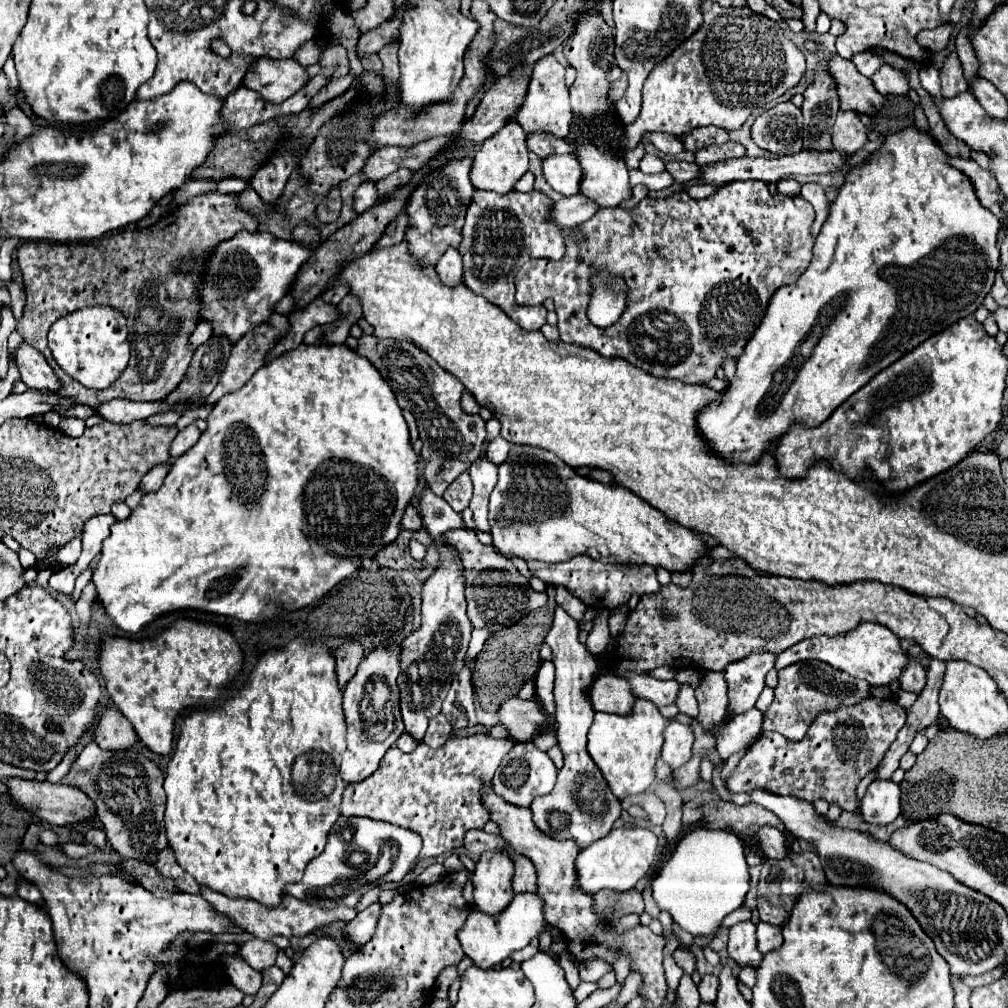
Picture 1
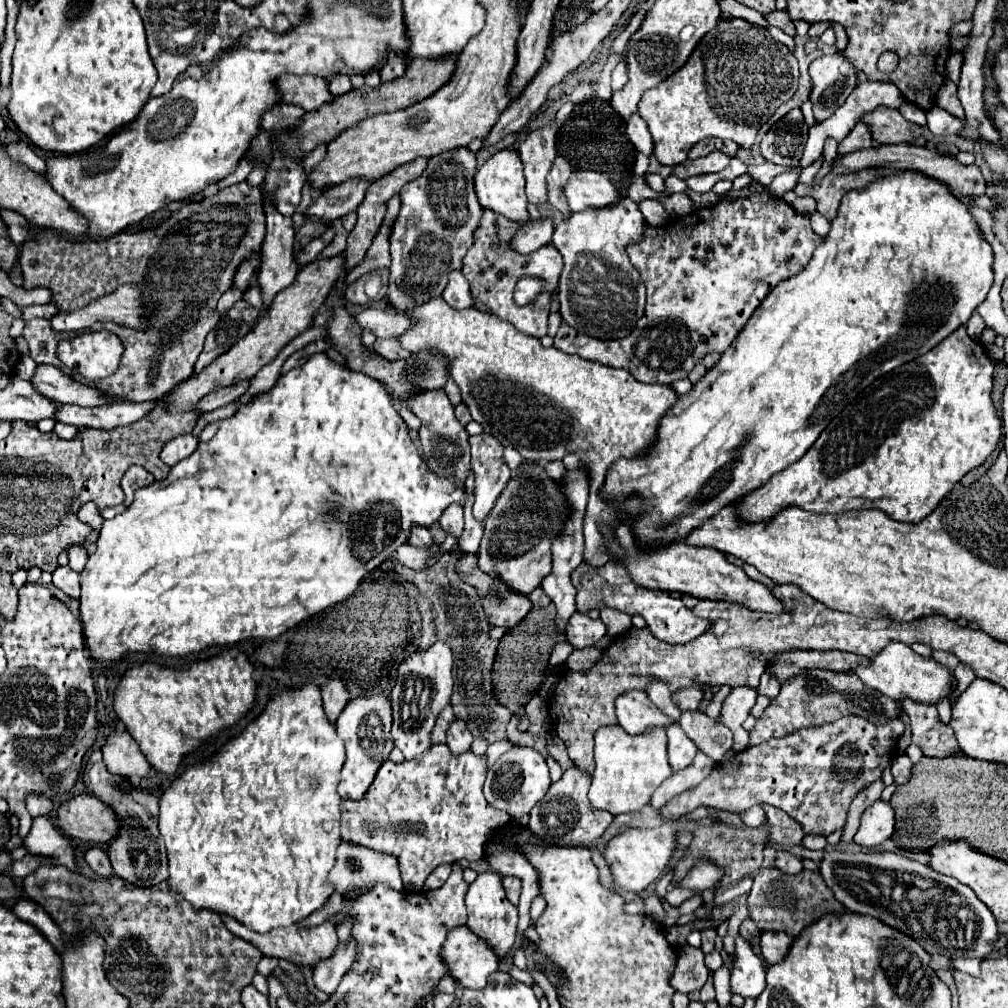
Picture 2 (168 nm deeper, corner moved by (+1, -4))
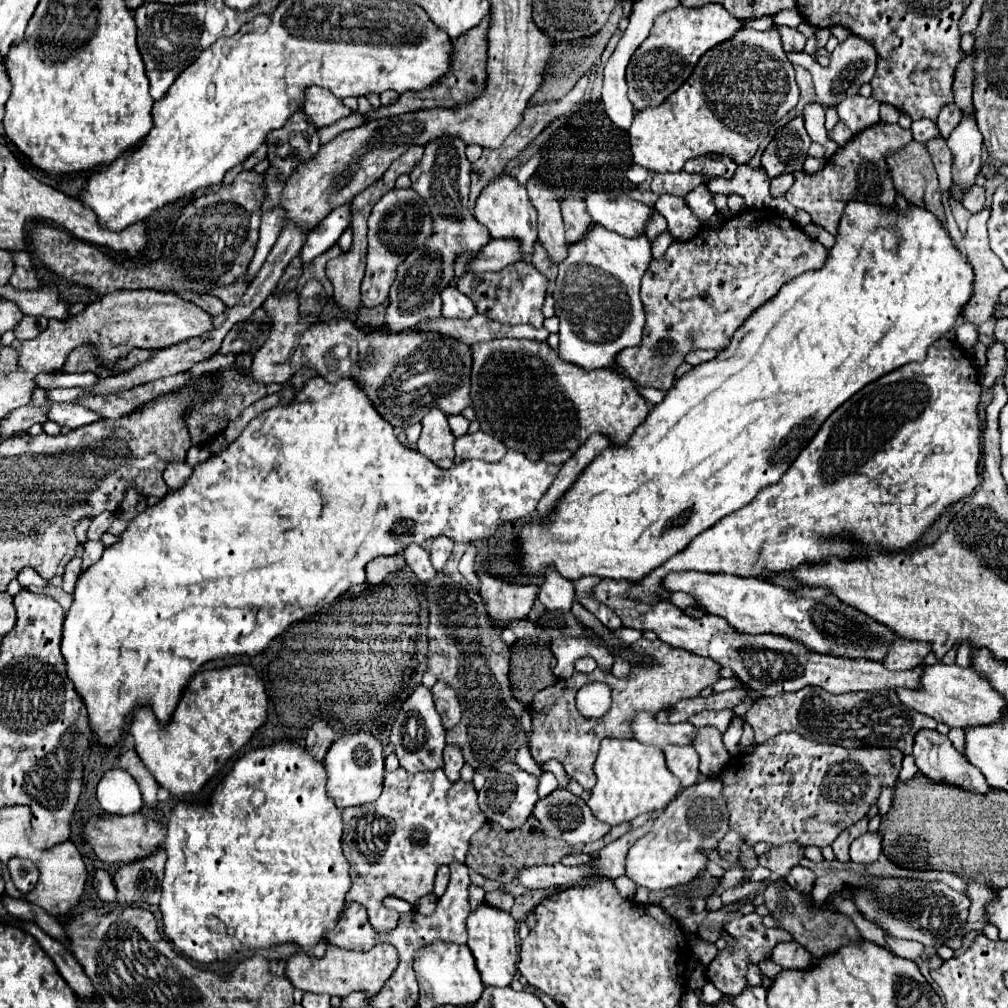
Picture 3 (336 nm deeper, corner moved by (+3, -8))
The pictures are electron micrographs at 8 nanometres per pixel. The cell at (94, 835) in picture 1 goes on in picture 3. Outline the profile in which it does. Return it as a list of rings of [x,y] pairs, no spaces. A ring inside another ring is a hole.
[[[97,870],[95,878],[93,878],[93,886],[95,886],[97,896],[99,896],[101,902],[107,902],[107,904],[117,902],[117,890],[113,886],[113,880],[111,880],[111,874],[109,872]]]

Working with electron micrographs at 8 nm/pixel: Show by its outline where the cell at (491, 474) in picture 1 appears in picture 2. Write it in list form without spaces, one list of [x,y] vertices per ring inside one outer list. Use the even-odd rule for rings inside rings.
[[[491,434],[471,436],[471,465],[475,472],[473,518],[483,522],[505,488],[511,470],[503,462],[503,446]]]

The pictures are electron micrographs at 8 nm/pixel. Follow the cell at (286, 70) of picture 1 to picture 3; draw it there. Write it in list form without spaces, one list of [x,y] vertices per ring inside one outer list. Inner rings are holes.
[[[317,86],[305,92],[303,110],[317,128],[335,124],[337,120],[351,114],[351,110],[337,96],[333,96],[333,92],[329,92],[327,88],[317,88]]]

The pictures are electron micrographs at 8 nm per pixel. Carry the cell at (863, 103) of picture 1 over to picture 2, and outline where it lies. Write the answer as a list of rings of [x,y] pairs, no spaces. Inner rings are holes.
[[[877,108],[875,112],[867,112],[861,122],[871,128],[873,138],[879,144],[903,144],[921,136],[921,128],[907,122],[901,112],[893,108]]]

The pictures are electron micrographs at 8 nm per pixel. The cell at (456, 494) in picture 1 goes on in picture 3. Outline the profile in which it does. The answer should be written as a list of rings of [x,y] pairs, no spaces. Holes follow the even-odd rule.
[[[439,536],[433,540],[429,556],[431,556],[431,564],[435,566],[435,570],[441,570],[445,566],[445,562],[451,556],[451,550],[453,550],[453,540],[449,540],[445,536]]]

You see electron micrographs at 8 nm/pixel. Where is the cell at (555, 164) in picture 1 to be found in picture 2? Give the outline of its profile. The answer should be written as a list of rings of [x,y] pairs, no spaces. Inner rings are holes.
[[[575,170],[571,174],[571,180],[567,180],[565,184],[565,198],[567,198],[571,212],[581,212],[581,210],[587,210],[589,206],[591,208],[607,206],[615,202],[617,196],[619,196],[619,190],[601,172],[593,172],[593,170]]]

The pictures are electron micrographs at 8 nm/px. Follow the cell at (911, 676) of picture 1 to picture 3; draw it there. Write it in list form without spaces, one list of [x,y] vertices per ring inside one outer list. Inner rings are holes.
[[[921,730],[915,736],[913,758],[915,758],[915,766],[917,766],[919,774],[925,776],[929,782],[943,782],[943,784],[951,784],[951,786],[961,786],[963,790],[973,792],[973,794],[987,794],[991,790],[985,776],[979,772],[979,768],[973,768],[973,764],[969,764],[969,760],[965,760],[965,756],[961,756],[953,748],[951,740],[943,734],[937,734],[935,730]]]

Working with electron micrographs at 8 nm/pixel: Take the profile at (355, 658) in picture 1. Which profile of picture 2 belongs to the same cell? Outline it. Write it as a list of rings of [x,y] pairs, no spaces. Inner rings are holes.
[[[329,678],[329,682],[323,686],[323,708],[331,722],[335,722],[341,714],[341,708],[351,700],[351,692],[341,678]]]

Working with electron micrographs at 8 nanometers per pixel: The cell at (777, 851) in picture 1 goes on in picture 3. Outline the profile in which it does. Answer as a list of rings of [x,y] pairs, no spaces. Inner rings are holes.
[[[795,866],[789,876],[785,878],[785,882],[795,888],[797,892],[811,892],[813,886],[815,886],[815,874],[809,870],[809,868],[803,868],[803,866]]]

